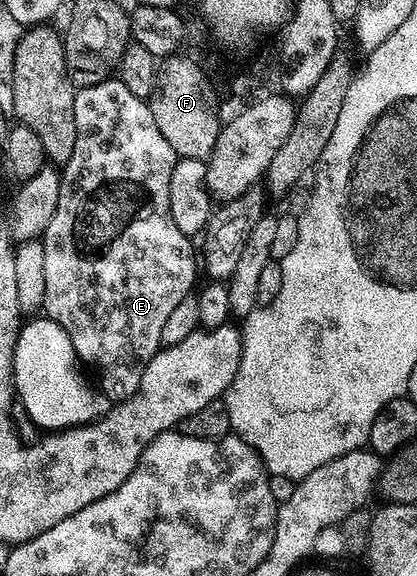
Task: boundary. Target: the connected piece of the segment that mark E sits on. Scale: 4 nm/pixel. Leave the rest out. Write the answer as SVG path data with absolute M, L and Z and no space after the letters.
M112 77L101 81L97 85L89 85L76 90L75 100L73 101L73 121L77 121L77 142L73 145L73 157L69 157L67 163L62 164L59 180L61 181L61 197L57 197L57 210L53 212L53 221L49 221L49 225L42 233L43 248L45 249L45 301L42 310L45 312L46 318L51 319L57 325L61 325L61 329L65 329L65 333L69 333L69 341L73 345L75 354L80 364L88 363L95 370L95 375L99 378L97 382L98 390L111 398L112 404L124 403L129 397L133 397L133 393L137 393L137 389L141 385L141 373L145 373L145 365L149 365L149 361L158 352L163 338L161 337L161 329L165 325L165 321L169 317L169 313L173 313L173 309L177 309L177 304L181 302L186 295L192 294L191 286L195 283L195 259L197 263L197 251L191 248L192 240L185 233L181 233L181 229L177 229L177 225L173 225L173 217L169 213L169 181L173 177L173 169L175 168L176 153L173 145L169 145L169 141L165 141L165 136L161 133L161 129L157 129L157 121L153 121L153 113L151 112L151 104L141 97L133 97L133 93L129 93L129 89L125 89L125 85L117 77Z

